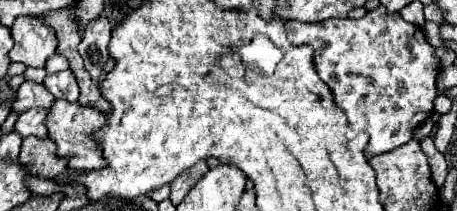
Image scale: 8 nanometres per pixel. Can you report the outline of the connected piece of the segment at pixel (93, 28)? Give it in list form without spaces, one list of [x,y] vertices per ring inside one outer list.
[[[98,17],[90,21],[82,33],[82,41],[78,45],[78,51],[84,59],[86,71],[92,75],[96,83],[100,83],[100,77],[104,77],[104,65],[108,61],[108,43],[112,37],[112,23],[108,17]]]

